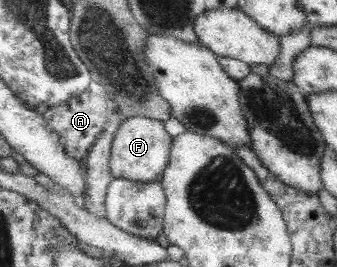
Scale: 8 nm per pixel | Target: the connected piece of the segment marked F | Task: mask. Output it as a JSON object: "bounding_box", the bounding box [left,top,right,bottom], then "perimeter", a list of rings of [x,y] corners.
{"bounding_box":[111,117,175,183],"perimeter":[[[150,117],[126,118],[120,125],[111,147],[111,170],[116,178],[144,183],[161,182],[171,160],[175,137],[164,129],[164,123]]]}

